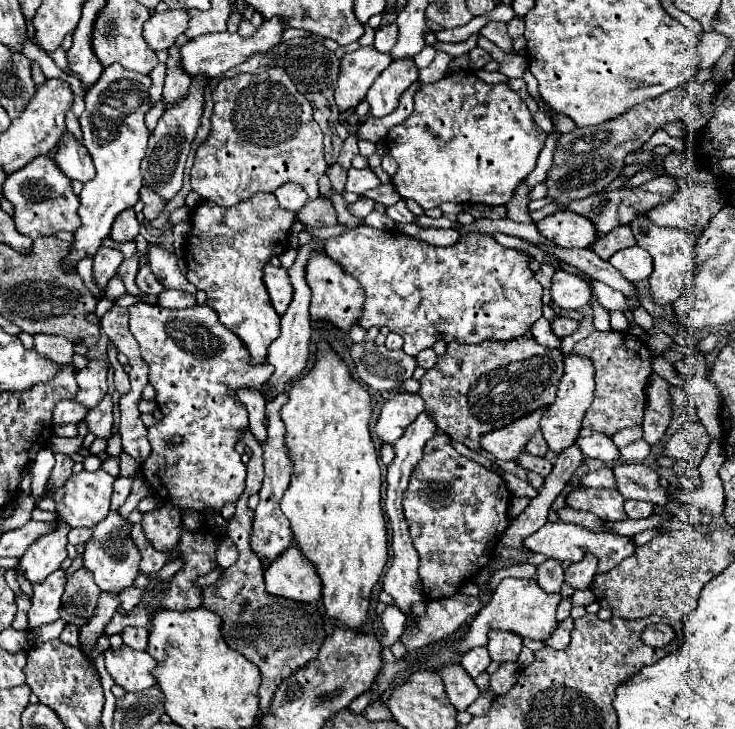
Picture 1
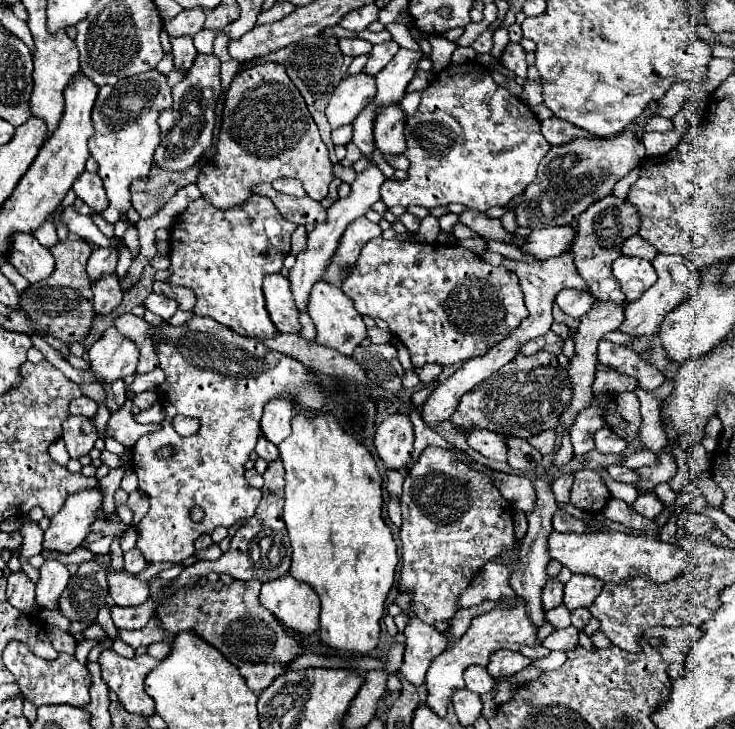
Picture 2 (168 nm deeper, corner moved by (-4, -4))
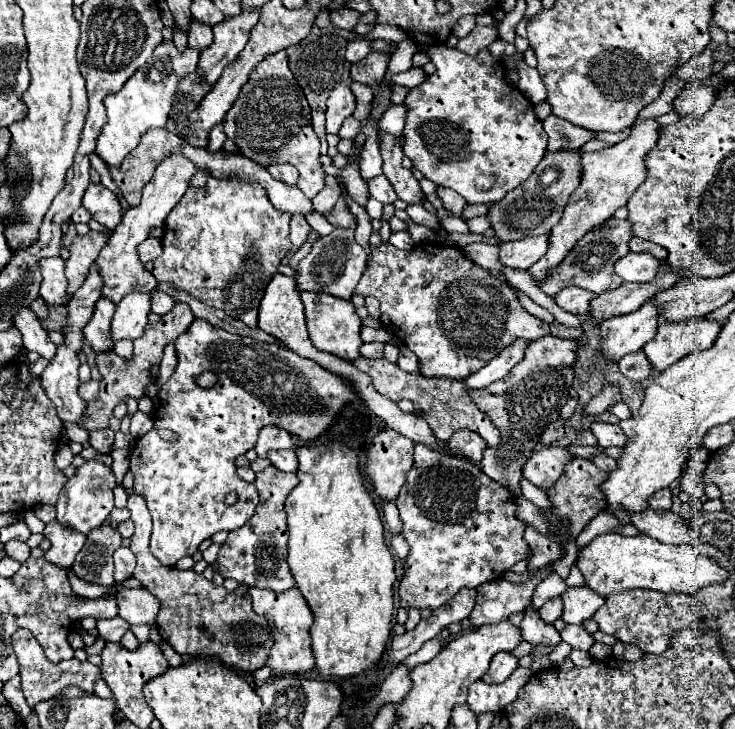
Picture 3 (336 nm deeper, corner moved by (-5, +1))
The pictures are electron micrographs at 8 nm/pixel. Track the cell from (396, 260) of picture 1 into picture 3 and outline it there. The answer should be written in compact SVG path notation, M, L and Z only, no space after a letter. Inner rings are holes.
M390 242L370 246L366 272L354 294L364 298L374 296L380 302L382 326L418 356L420 372L430 378L466 378L486 366L516 338L538 340L550 334L550 326L546 322L522 308L518 294L510 284L474 264L458 246L444 246L442 242L420 242L410 250L398 250Z

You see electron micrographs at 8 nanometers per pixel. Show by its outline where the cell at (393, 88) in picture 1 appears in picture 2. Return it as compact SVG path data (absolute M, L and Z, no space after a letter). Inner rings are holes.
M399 105L385 107L375 119L375 145L383 157L397 157L405 151L405 121Z

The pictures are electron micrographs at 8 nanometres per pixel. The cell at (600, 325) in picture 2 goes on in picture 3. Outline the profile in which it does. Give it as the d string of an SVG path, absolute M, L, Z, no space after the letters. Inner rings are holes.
M664 274L656 276L656 280L646 284L630 284L624 282L622 288L602 292L590 302L590 318L594 322L604 322L614 316L624 316L630 312L636 312L648 298L652 298L656 292L670 288L676 284L682 276L680 274Z

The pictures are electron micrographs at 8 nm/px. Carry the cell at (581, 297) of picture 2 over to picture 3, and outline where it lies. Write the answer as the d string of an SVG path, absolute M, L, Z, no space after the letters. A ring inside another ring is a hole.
M570 286L570 288L560 290L554 296L554 300L562 310L566 310L570 314L586 314L588 306L590 306L590 300L594 296L596 296L594 292L588 292L588 290L578 288L578 286Z

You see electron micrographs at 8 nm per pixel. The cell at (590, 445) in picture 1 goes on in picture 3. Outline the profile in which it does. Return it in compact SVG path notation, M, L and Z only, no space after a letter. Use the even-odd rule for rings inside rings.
M594 422L590 426L592 434L598 438L598 446L610 448L610 446L624 446L628 442L628 436L620 430L618 424L604 424L604 422Z

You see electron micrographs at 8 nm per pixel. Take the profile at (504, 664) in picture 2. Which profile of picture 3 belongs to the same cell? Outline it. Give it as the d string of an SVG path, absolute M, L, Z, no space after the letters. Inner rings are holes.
M498 652L492 662L488 672L482 676L484 682L502 682L506 680L514 670L518 668L518 658L512 652Z

